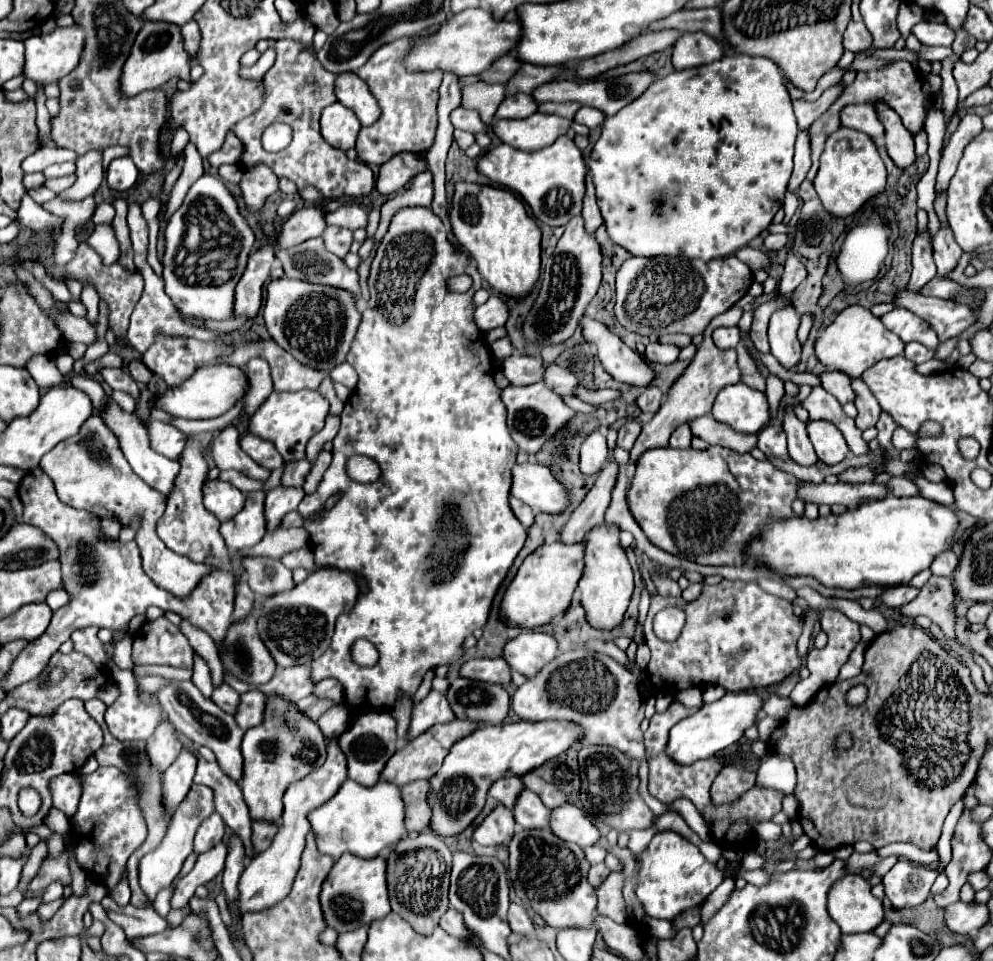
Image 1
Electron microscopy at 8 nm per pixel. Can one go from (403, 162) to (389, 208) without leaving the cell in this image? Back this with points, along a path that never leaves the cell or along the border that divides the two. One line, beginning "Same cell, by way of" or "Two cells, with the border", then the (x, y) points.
Two cells, with the border (391, 196), (409, 186), (416, 175), (421, 175), (424, 171), (428, 170)

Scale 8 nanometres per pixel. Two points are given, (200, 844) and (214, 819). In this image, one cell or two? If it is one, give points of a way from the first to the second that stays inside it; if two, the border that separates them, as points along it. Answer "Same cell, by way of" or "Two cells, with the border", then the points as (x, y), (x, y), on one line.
Same cell, by way of (209, 834)

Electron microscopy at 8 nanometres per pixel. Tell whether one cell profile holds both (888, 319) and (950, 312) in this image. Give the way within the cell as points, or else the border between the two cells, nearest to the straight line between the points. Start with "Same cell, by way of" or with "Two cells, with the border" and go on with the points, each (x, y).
Two cells, with the border (894, 305), (904, 307), (904, 309), (912, 311), (912, 313), (925, 319), (936, 332), (939, 344)

